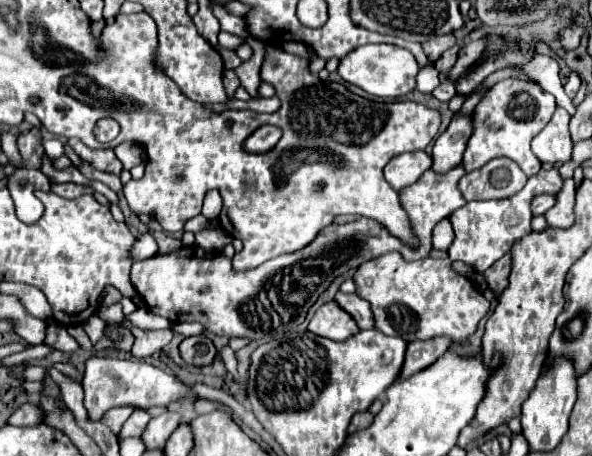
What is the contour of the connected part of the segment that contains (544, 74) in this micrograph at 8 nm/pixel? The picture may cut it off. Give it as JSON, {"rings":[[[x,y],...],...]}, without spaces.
{"rings":[[[536,53],[534,59],[526,65],[520,65],[522,71],[526,71],[530,75],[532,81],[536,81],[542,89],[546,89],[548,93],[552,93],[558,101],[560,107],[564,107],[570,115],[576,113],[576,105],[574,101],[564,93],[562,89],[562,83],[560,83],[560,77],[558,77],[558,63],[548,57],[548,55],[542,55],[542,53]]]}

